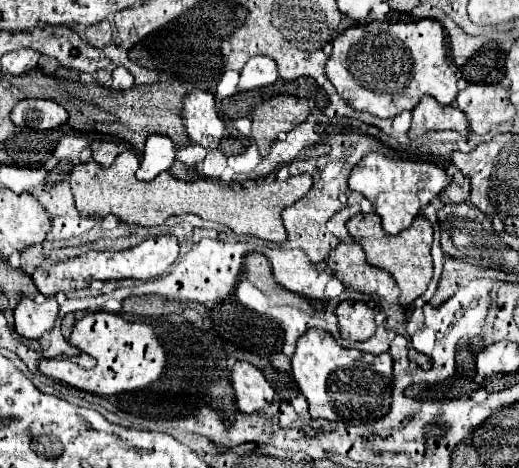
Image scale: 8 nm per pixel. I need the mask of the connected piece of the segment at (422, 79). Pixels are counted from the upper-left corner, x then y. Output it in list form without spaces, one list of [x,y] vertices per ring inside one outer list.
[[[423,19],[411,23],[367,23],[353,25],[333,39],[333,53],[325,65],[325,75],[333,83],[341,99],[353,109],[367,111],[375,117],[395,117],[405,109],[413,109],[427,93],[441,105],[449,105],[457,95],[457,67],[451,61],[451,53],[445,41],[445,33],[439,21]]]

